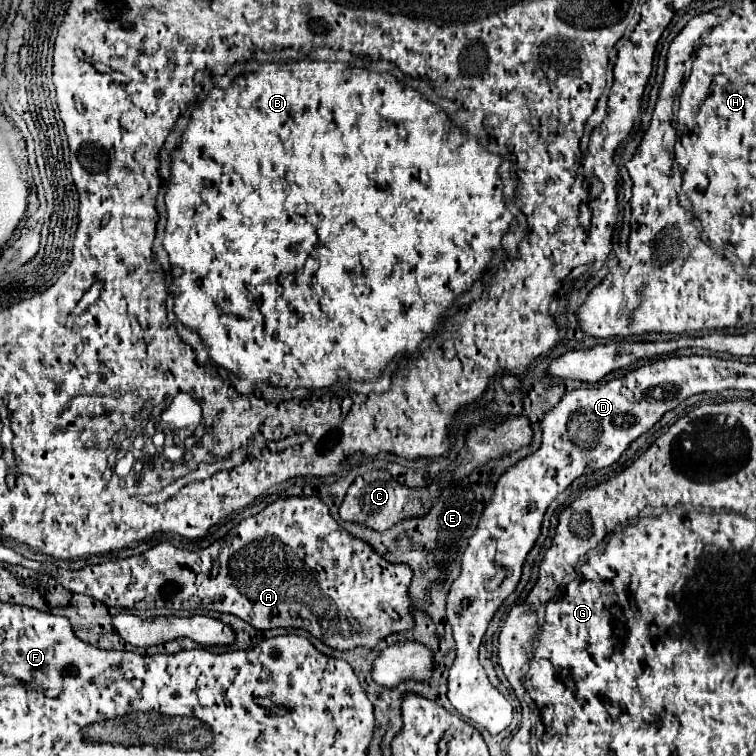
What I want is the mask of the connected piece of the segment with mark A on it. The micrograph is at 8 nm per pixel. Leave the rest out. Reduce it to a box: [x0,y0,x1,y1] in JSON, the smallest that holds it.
[46,497,414,651]

